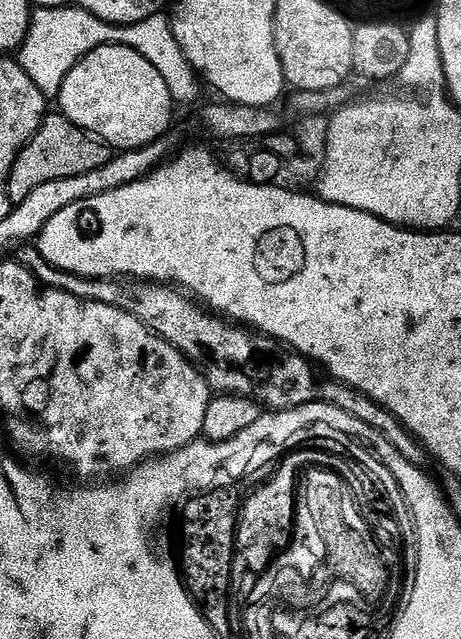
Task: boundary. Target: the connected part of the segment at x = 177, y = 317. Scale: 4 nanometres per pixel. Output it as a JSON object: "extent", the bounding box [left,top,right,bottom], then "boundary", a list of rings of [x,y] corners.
{"extent":[17,246,429,466],"boundary":[[[23,246],[18,252],[17,263],[32,272],[43,287],[65,290],[65,294],[73,294],[73,298],[117,306],[117,310],[133,314],[133,318],[137,318],[149,331],[157,333],[162,340],[172,344],[193,364],[205,378],[212,393],[244,396],[272,412],[288,412],[297,406],[323,400],[329,406],[337,406],[337,410],[345,410],[345,414],[353,414],[353,418],[361,418],[361,422],[369,422],[373,430],[381,430],[381,434],[385,434],[388,442],[400,451],[403,458],[409,458],[409,462],[423,466],[429,460],[427,449],[397,417],[385,410],[385,406],[373,402],[373,398],[369,398],[361,390],[342,384],[339,380],[327,378],[322,384],[316,365],[298,352],[291,351],[278,340],[272,340],[261,332],[212,314],[178,287],[126,276],[89,278],[53,266],[40,254],[38,247]]]}

